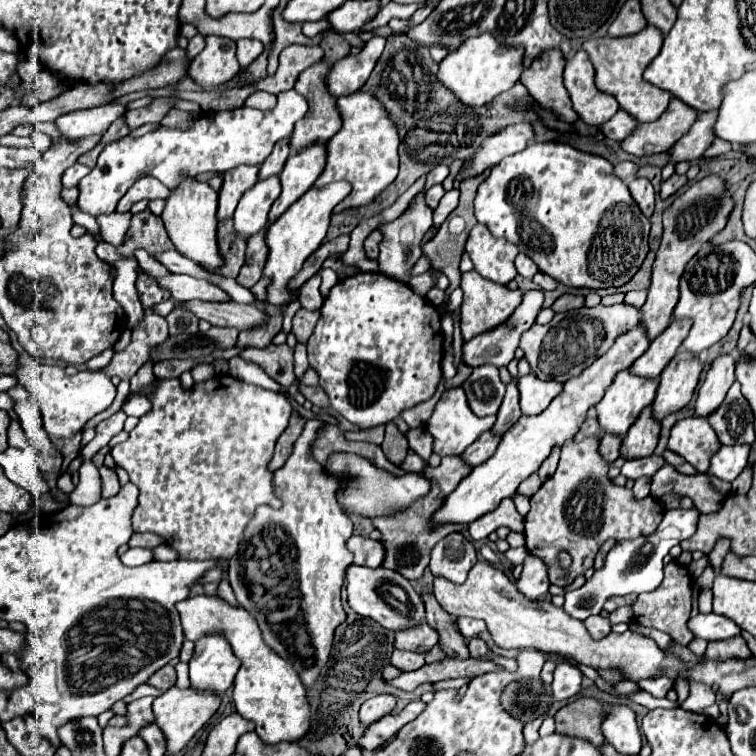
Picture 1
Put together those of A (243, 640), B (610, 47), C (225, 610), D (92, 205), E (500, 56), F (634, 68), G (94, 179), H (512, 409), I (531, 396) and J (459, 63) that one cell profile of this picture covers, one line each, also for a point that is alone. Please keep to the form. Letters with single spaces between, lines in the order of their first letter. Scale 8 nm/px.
A C
B F
D G
E J
H
I

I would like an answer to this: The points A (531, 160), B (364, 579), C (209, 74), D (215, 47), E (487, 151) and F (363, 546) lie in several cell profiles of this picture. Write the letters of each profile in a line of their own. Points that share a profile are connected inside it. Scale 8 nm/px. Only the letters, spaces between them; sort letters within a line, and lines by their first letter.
A
B
C D
E
F

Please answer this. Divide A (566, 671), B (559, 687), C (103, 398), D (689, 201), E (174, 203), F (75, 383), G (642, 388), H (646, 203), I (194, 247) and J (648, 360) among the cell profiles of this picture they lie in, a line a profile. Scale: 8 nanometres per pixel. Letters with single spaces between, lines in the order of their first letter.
A B
C F
D
E I
G
H
J

